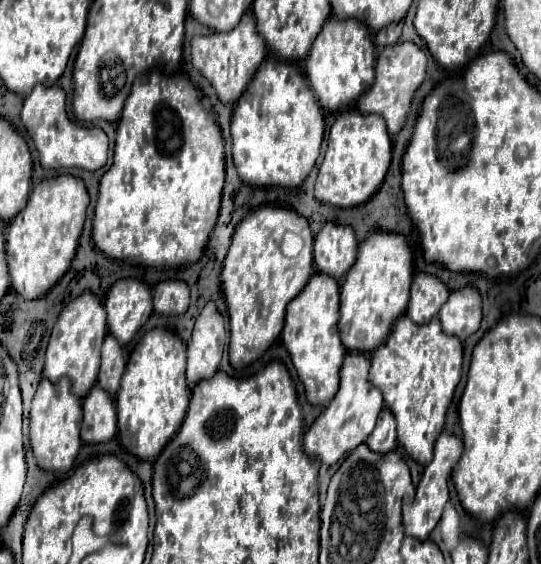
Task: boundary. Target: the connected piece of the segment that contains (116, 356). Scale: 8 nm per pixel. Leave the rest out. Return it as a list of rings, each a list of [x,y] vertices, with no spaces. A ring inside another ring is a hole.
[[[109,333],[103,341],[101,371],[99,371],[99,379],[97,379],[97,383],[109,395],[115,395],[119,389],[119,381],[121,381],[121,375],[125,371],[125,359],[127,359],[125,349],[119,347],[119,343],[115,343],[115,339],[111,339],[111,333]]]

